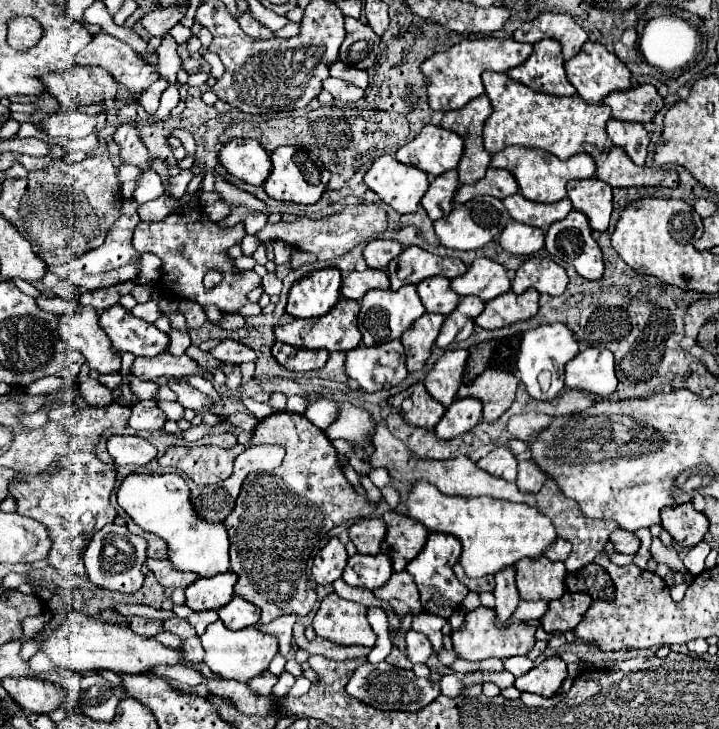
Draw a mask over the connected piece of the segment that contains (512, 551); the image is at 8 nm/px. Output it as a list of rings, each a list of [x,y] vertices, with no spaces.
[[[427,481],[413,485],[407,499],[407,515],[421,521],[431,531],[451,533],[461,541],[461,565],[467,577],[495,575],[525,557],[539,559],[557,539],[551,519],[527,503],[501,501],[493,497],[449,497]]]

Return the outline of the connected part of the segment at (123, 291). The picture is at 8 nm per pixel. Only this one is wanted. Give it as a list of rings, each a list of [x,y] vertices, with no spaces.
[[[127,281],[127,283],[115,285],[111,289],[97,289],[95,293],[83,293],[79,297],[79,301],[81,301],[81,305],[89,305],[95,311],[101,313],[103,309],[109,309],[111,305],[117,305],[119,303],[119,297],[131,293],[131,289],[133,289],[133,283]]]

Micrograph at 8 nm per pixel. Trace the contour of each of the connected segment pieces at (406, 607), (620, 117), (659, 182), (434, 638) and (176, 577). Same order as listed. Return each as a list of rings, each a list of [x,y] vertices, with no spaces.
[[[407,571],[401,573],[393,573],[391,579],[387,581],[387,585],[383,585],[383,589],[375,589],[373,595],[377,599],[387,601],[393,611],[403,617],[405,613],[413,613],[417,615],[421,611],[421,603],[419,603],[419,593],[417,593],[417,585],[413,581],[413,577]]]
[[[639,85],[629,91],[615,91],[603,99],[611,107],[611,117],[617,121],[647,123],[663,109],[663,97],[653,85]]]
[[[583,145],[583,151],[589,153],[597,163],[597,179],[609,183],[611,187],[677,187],[679,179],[673,169],[651,169],[637,167],[619,147],[611,147],[607,153],[601,153],[595,145]]]
[[[422,611],[413,618],[412,629],[423,633],[429,639],[429,643],[433,645],[435,651],[441,651],[443,649],[443,645],[441,645],[443,633],[441,633],[441,630],[446,622],[447,620],[440,616]]]
[[[147,559],[147,567],[149,571],[153,571],[155,579],[163,585],[163,587],[189,587],[199,575],[197,573],[183,573],[183,571],[175,571],[171,567],[171,563],[167,559]]]

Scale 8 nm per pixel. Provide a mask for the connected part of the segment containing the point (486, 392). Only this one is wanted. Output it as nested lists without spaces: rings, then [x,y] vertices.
[[[487,369],[471,385],[461,385],[457,397],[477,397],[483,403],[485,421],[499,419],[515,401],[519,379],[501,369]]]

